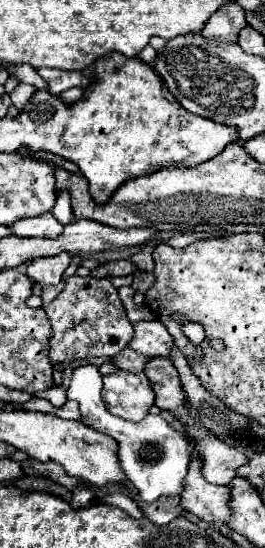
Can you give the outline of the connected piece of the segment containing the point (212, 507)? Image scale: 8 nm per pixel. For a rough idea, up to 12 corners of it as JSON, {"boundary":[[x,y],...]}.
{"boundary":[[198,452],[180,506],[228,526],[230,490],[202,478]]}

